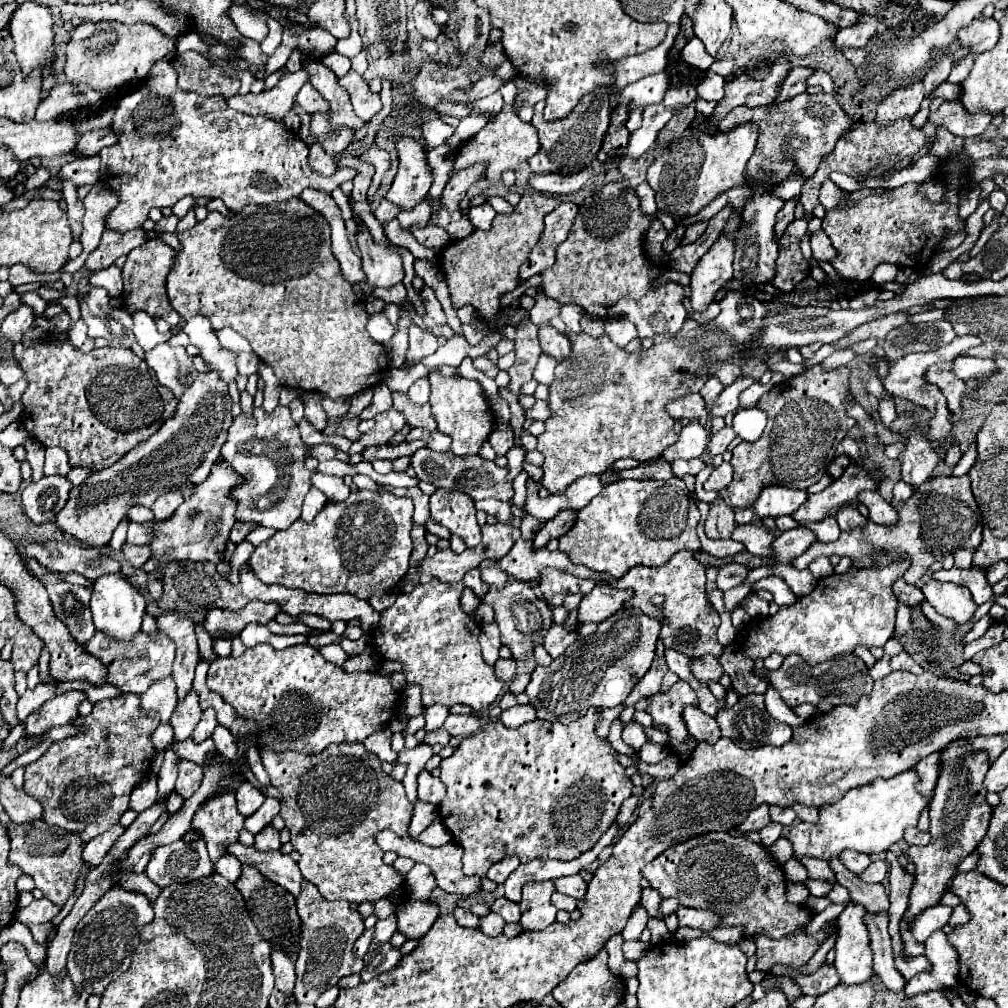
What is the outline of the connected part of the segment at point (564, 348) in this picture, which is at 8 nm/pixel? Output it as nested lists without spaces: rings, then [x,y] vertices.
[[[550,324],[542,326],[538,330],[538,338],[540,338],[542,350],[548,356],[552,356],[556,360],[564,360],[564,356],[568,356],[568,352],[570,352],[570,340],[562,332],[558,332],[554,326],[550,326]]]

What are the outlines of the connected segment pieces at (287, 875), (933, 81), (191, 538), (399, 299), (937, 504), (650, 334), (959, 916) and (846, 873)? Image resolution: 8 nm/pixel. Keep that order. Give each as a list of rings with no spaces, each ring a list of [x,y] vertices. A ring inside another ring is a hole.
[[[232,842],[224,850],[236,856],[242,864],[250,864],[260,872],[264,872],[264,876],[268,876],[272,882],[286,888],[292,896],[300,894],[302,876],[298,864],[290,858],[290,854],[282,854],[280,850],[258,852],[254,846],[244,846],[240,842]]]
[[[946,52],[946,54],[942,54],[942,58],[938,60],[938,64],[932,66],[932,68],[926,72],[926,76],[924,76],[926,96],[930,96],[932,90],[934,90],[938,84],[942,84],[944,80],[948,80],[950,70],[952,70],[952,56]]]
[[[224,460],[216,462],[212,468],[208,480],[204,480],[200,486],[196,486],[192,492],[184,492],[184,502],[176,510],[176,514],[168,522],[156,522],[156,538],[150,542],[152,556],[160,560],[160,566],[156,570],[158,580],[162,578],[162,572],[168,562],[172,560],[212,560],[218,564],[218,554],[226,548],[228,532],[232,524],[236,522],[236,502],[228,498],[228,492],[242,482],[236,472],[232,472]]]
[[[398,283],[391,288],[376,287],[373,289],[372,295],[386,303],[395,303],[399,306],[407,300],[407,290],[403,283]]]
[[[934,476],[928,482],[914,488],[914,494],[906,502],[892,500],[890,504],[898,512],[896,524],[884,526],[884,524],[876,524],[868,518],[864,528],[852,528],[850,532],[842,532],[836,542],[812,544],[812,548],[808,548],[808,552],[794,558],[792,566],[802,570],[802,568],[808,568],[808,564],[814,558],[832,556],[832,554],[852,558],[852,564],[856,568],[866,568],[871,565],[886,566],[890,561],[880,559],[876,557],[876,554],[892,552],[892,556],[900,556],[900,554],[908,552],[910,570],[906,574],[906,582],[914,584],[932,562],[942,560],[946,556],[946,546],[948,546],[948,554],[954,554],[960,548],[978,548],[982,542],[980,508],[974,500],[968,476]],[[912,568],[924,568],[924,572],[912,570]]]
[[[610,182],[592,192],[578,206],[568,238],[556,248],[554,266],[542,272],[546,296],[560,304],[578,304],[602,319],[626,318],[638,328],[640,338],[652,338],[656,344],[676,336],[688,316],[682,304],[684,288],[676,282],[652,288],[664,268],[650,264],[642,252],[642,238],[650,222],[652,216],[642,212],[634,188]]]
[[[963,904],[953,908],[952,915],[949,920],[949,925],[954,927],[957,925],[963,925],[967,923],[970,919],[970,915]]]
[[[838,856],[830,858],[830,868],[836,876],[836,882],[850,892],[850,900],[862,904],[868,912],[882,912],[888,910],[888,896],[884,892],[882,884],[866,884],[862,882],[856,874],[852,874],[844,864],[840,862]]]

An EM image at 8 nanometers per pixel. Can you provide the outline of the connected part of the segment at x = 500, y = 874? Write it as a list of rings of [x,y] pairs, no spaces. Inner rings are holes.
[[[506,856],[500,862],[496,862],[490,870],[488,870],[488,878],[496,884],[504,884],[506,878],[510,876],[510,872],[514,872],[518,868],[520,860],[516,856]]]

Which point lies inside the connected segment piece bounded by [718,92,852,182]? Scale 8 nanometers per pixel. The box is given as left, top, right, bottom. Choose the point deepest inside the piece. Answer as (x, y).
(806, 127)

